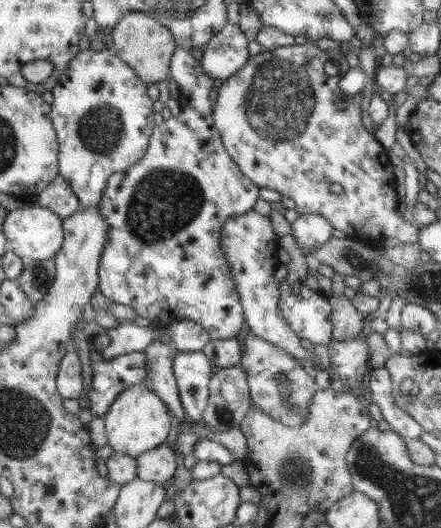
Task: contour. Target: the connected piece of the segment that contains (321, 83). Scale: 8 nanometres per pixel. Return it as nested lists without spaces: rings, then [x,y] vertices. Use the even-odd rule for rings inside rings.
[[[308,40],[303,44],[288,45],[285,47],[277,47],[273,51],[261,51],[256,56],[251,56],[248,62],[237,73],[228,77],[219,87],[217,101],[212,107],[213,120],[215,121],[215,128],[219,130],[223,145],[227,150],[227,153],[231,156],[231,159],[239,166],[239,169],[243,172],[243,175],[250,179],[257,187],[265,187],[265,189],[273,189],[278,191],[280,195],[290,197],[296,203],[296,211],[299,216],[306,213],[318,213],[322,215],[331,223],[335,229],[346,233],[347,238],[351,238],[355,241],[361,242],[363,245],[373,247],[374,249],[383,246],[384,240],[387,238],[395,238],[400,243],[415,243],[419,239],[419,232],[421,226],[415,224],[409,224],[405,222],[401,216],[397,214],[397,207],[402,198],[402,191],[396,184],[395,175],[393,169],[396,164],[396,160],[393,159],[389,150],[381,146],[381,143],[375,138],[373,134],[370,134],[363,126],[361,118],[361,99],[363,94],[347,95],[344,91],[341,91],[339,87],[339,81],[341,77],[347,71],[348,65],[341,66],[342,72],[339,72],[335,76],[329,76],[323,69],[323,65],[329,60],[330,51],[321,50],[315,42],[315,40]],[[344,101],[344,107],[338,107],[335,102]],[[331,183],[339,183],[343,187],[343,192],[339,194],[333,194],[329,190]]]

